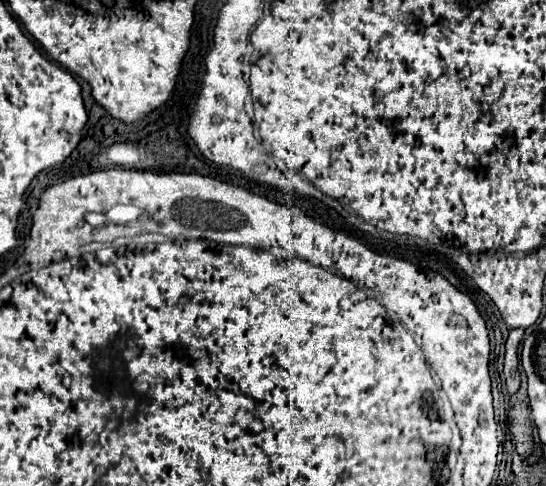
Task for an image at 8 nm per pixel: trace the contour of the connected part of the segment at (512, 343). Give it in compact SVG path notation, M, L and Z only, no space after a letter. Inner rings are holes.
M512 329L506 339L506 357L504 357L504 375L508 393L516 393L520 387L520 373L518 373L518 345L522 341L524 329Z

